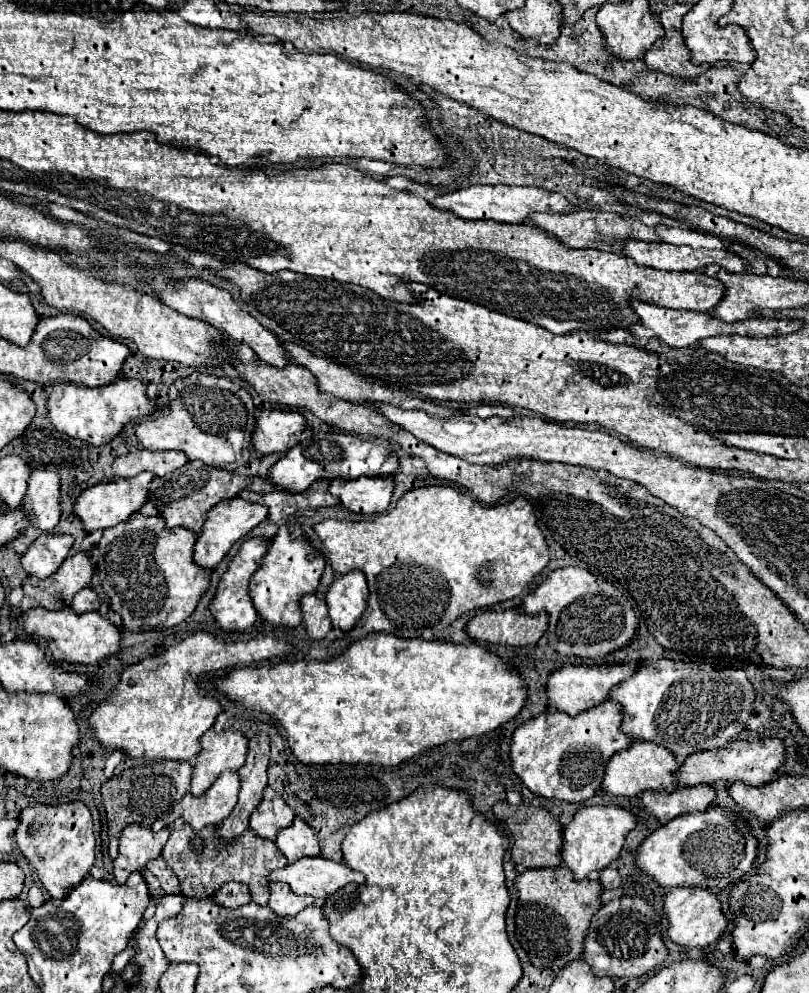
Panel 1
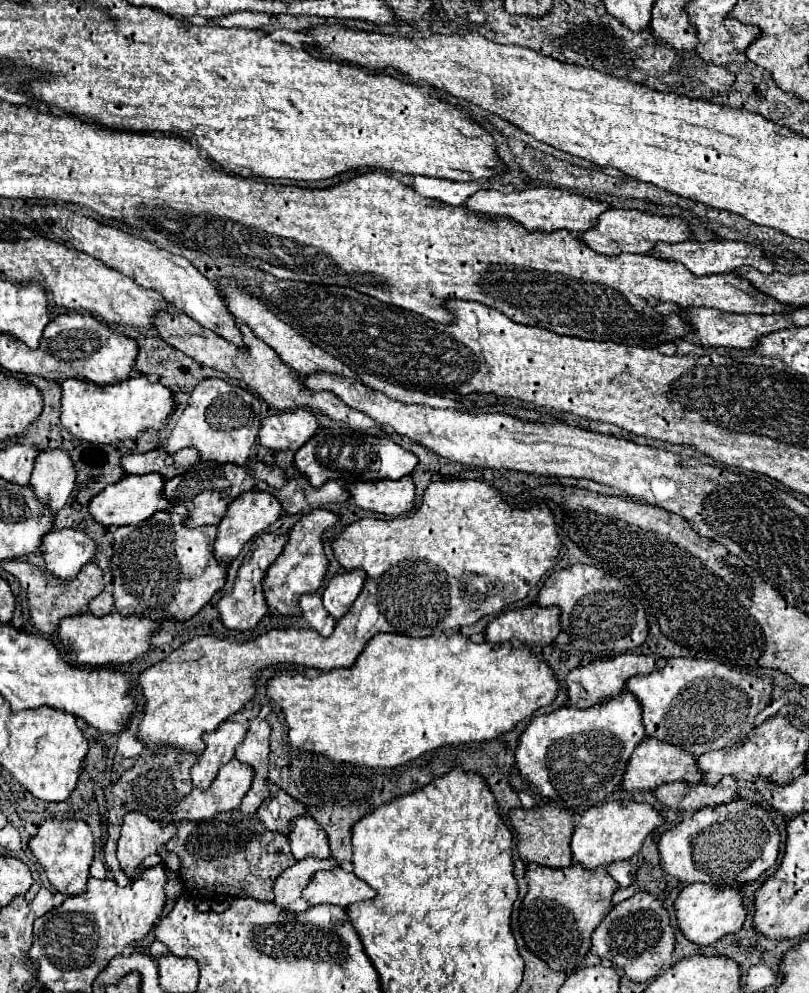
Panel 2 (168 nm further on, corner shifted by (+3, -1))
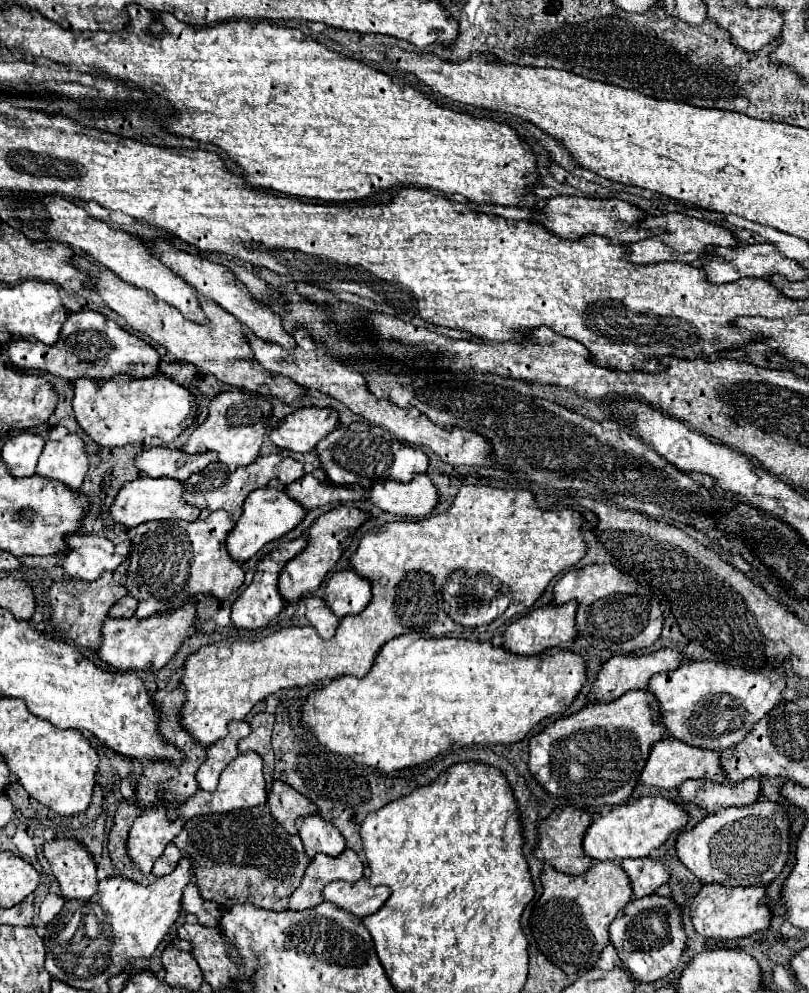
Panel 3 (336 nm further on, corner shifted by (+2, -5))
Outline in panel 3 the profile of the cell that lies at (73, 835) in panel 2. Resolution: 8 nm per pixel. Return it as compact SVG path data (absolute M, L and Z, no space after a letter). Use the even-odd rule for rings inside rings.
M54 839L44 843L44 855L52 865L64 899L88 901L96 893L96 865L80 843L72 839Z

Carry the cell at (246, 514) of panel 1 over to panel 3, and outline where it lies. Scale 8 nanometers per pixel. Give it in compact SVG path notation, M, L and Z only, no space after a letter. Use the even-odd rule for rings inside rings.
M258 489L252 491L242 507L242 517L238 519L234 531L230 531L228 535L228 553L236 559L236 561L248 561L250 557L254 557L266 543L284 537L286 533L290 533L294 527L298 527L302 523L302 519L306 517L306 509L290 499L286 493L278 491L278 489Z

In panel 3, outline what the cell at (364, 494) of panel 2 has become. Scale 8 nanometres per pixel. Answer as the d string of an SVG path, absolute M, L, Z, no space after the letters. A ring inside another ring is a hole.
M416 475L410 483L376 483L368 497L382 511L410 517L424 517L432 513L440 501L440 493L428 475Z

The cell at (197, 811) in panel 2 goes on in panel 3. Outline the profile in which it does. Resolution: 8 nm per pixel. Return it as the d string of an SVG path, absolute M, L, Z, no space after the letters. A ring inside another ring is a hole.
M254 751L238 753L236 759L228 763L228 767L222 771L216 791L196 791L186 803L180 807L182 819L192 819L196 815L204 813L226 813L234 809L250 809L266 803L266 785L262 777L262 757L258 757Z

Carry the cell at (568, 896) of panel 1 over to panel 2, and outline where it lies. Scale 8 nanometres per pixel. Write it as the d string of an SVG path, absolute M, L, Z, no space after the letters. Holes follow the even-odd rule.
M571 865L567 869L551 869L551 867L537 867L525 873L527 879L527 895L523 899L523 939L539 959L543 959L549 967L555 971L563 971L571 975L577 967L583 965L583 959L591 947L591 933L601 923L601 919L607 915L607 911L613 907L611 897L617 889L617 883L613 883L613 877L607 873L607 869L583 869L579 865Z

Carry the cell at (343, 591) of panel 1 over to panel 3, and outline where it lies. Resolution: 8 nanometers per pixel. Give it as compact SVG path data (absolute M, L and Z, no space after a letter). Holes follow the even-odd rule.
M354 569L336 571L326 585L324 601L340 619L358 615L372 601L370 581L360 577Z

